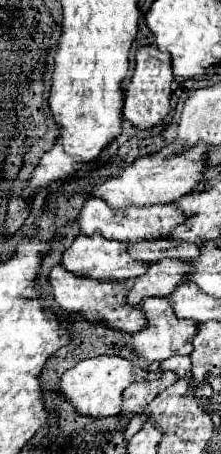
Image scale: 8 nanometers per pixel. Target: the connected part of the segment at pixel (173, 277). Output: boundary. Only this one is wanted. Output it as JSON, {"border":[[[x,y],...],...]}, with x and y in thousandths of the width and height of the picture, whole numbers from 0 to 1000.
{"border":[[[738,570],[710,579],[674,579],[665,606],[620,610],[602,623],[584,623],[593,632],[575,667],[629,672],[656,654],[756,654],[864,601],[882,601],[882,593],[810,570]]]}

